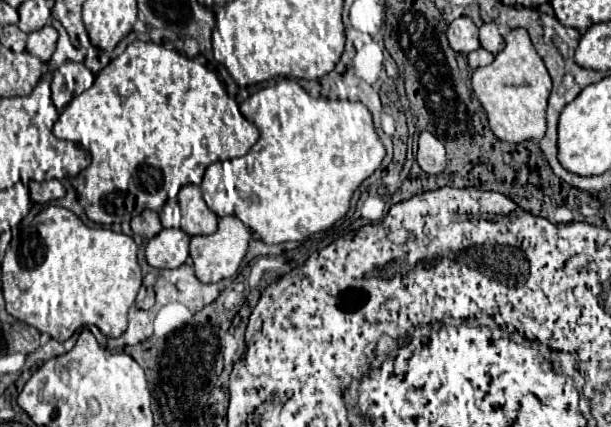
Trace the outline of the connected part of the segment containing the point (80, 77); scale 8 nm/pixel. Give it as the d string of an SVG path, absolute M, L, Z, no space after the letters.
M65 62L55 70L51 82L51 98L55 108L61 112L71 102L71 98L90 88L94 80L95 75L85 64Z

